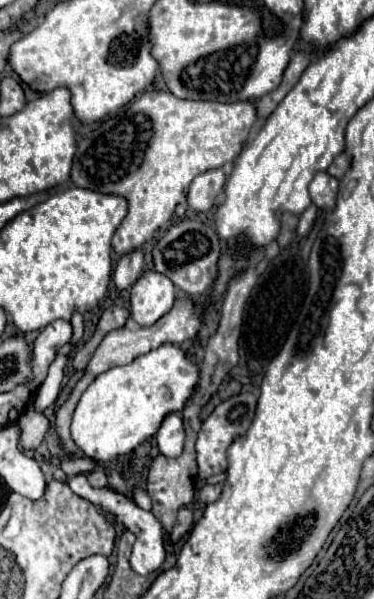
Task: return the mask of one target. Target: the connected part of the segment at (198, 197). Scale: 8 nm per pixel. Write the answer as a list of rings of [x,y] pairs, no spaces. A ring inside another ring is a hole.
[[[211,169],[211,171],[197,175],[191,181],[189,193],[187,193],[189,209],[207,213],[213,207],[213,201],[217,197],[217,193],[221,191],[223,183],[225,183],[225,175],[221,169]]]

